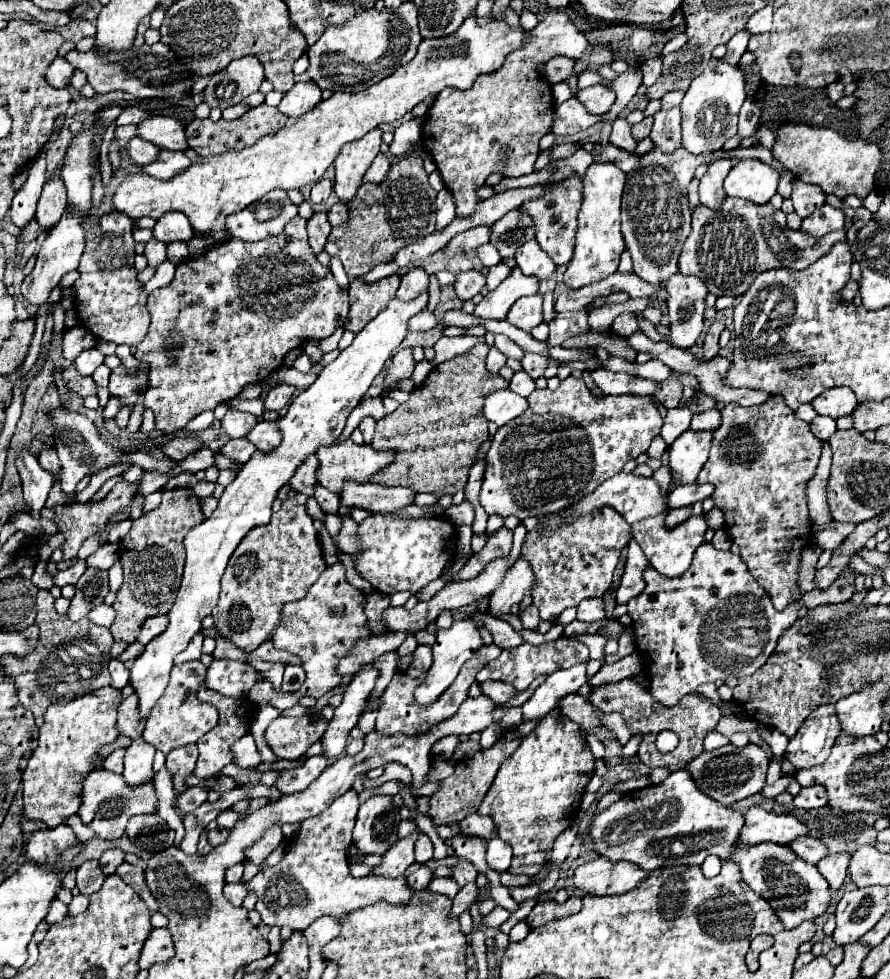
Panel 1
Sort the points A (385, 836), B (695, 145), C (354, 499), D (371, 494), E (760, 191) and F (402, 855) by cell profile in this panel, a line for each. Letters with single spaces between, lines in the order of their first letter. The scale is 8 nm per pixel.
A
B
C D
E
F

